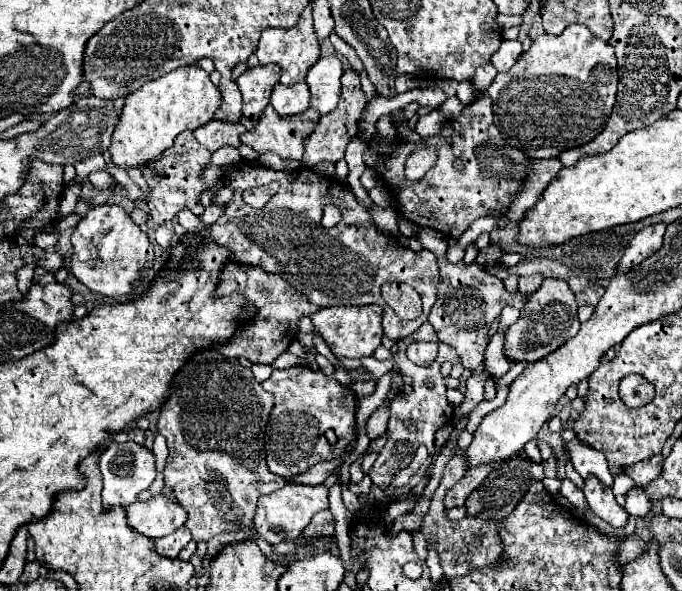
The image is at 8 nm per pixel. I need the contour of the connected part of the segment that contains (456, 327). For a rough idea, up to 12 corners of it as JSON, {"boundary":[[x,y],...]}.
{"boundary":[[438,260],[438,300],[428,322],[476,370],[506,292],[482,266]]}

